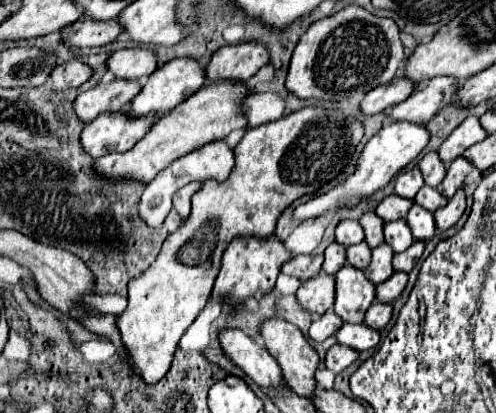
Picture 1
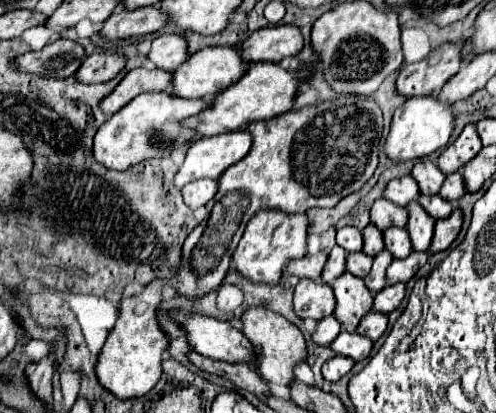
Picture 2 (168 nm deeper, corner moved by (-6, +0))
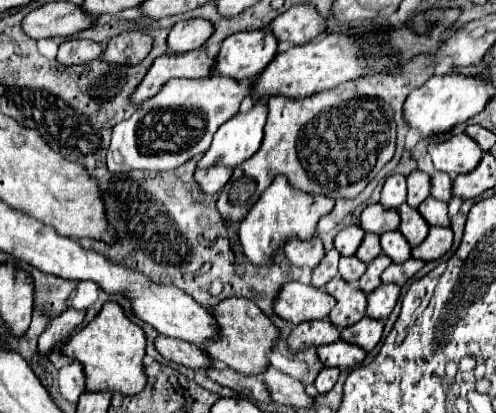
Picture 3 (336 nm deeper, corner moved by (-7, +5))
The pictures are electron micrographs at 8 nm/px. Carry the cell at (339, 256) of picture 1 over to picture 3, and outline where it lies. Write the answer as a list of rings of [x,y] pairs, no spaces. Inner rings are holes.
[[[331,249],[323,257],[321,265],[317,265],[313,269],[313,273],[311,273],[311,285],[313,287],[323,287],[327,281],[331,281],[337,275],[337,261],[339,261],[339,253],[337,253],[337,249]]]

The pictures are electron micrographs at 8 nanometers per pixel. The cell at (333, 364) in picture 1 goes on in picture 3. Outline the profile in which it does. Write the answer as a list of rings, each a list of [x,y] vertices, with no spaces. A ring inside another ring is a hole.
[[[323,369],[317,379],[315,379],[315,389],[319,395],[325,395],[333,389],[333,385],[337,383],[337,377],[339,377],[339,369]]]

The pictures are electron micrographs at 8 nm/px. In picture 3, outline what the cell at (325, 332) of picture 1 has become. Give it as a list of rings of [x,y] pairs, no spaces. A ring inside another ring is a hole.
[[[329,319],[321,321],[305,321],[293,327],[291,335],[287,337],[287,345],[291,353],[303,351],[305,347],[319,347],[319,345],[329,345],[339,339],[339,329],[331,325]]]

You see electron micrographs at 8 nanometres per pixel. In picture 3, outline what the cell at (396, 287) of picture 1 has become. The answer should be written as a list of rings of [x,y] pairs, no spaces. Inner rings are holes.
[[[379,285],[379,289],[367,295],[367,317],[385,321],[399,299],[397,285]]]

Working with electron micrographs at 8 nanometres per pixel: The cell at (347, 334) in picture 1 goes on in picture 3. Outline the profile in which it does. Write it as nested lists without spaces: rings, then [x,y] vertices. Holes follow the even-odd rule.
[[[337,341],[333,345],[321,345],[317,349],[317,355],[319,355],[319,361],[323,363],[323,367],[347,369],[347,367],[359,365],[367,353],[361,347],[355,347],[345,341]]]

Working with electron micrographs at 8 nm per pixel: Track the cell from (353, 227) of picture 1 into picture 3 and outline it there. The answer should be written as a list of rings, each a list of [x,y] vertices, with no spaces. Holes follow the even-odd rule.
[[[349,225],[349,227],[345,227],[343,231],[337,233],[333,245],[343,257],[351,257],[351,255],[355,255],[357,247],[361,245],[363,235],[365,235],[365,231],[359,225]]]

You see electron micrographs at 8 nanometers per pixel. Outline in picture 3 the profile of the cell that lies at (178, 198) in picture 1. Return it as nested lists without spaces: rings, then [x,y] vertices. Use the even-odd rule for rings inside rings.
[[[215,165],[211,169],[197,169],[195,171],[195,179],[197,179],[201,191],[205,191],[205,193],[217,193],[229,181],[231,173],[233,173],[231,167]]]

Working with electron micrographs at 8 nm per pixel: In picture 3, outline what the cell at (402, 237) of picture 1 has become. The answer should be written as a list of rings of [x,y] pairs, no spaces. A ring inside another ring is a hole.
[[[389,231],[381,235],[381,249],[387,257],[391,257],[393,263],[403,263],[411,257],[409,243],[401,237],[399,231]]]

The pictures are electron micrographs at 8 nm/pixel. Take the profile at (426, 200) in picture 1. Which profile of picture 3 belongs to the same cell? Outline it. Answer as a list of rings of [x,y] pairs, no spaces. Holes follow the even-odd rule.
[[[427,197],[419,209],[421,217],[427,221],[431,227],[449,227],[449,215],[447,215],[447,203],[435,201],[433,197]]]

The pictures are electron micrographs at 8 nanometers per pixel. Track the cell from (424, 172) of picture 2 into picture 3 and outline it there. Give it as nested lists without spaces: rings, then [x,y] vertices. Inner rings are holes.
[[[413,171],[407,177],[407,205],[417,209],[429,197],[429,175],[423,171]]]

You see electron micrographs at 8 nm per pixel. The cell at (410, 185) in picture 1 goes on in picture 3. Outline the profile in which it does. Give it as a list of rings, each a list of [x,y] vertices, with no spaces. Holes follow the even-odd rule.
[[[391,175],[387,177],[383,191],[381,191],[381,205],[385,209],[397,209],[401,203],[405,203],[407,199],[407,185],[405,185],[405,175]]]

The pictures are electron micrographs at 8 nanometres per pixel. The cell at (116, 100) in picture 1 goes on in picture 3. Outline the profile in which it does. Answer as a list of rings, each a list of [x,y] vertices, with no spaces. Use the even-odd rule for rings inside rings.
[[[199,47],[189,53],[181,53],[181,55],[161,55],[155,59],[145,79],[131,95],[131,101],[135,103],[147,101],[147,97],[159,93],[163,83],[167,83],[169,79],[211,77],[213,67],[215,67],[215,57],[209,55],[205,47]]]

